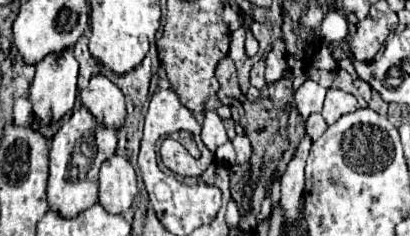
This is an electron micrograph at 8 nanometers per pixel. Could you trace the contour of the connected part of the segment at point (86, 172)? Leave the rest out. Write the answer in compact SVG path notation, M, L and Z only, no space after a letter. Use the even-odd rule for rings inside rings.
M80 106L68 118L52 138L50 146L50 178L48 178L48 204L50 210L60 212L66 218L78 216L86 208L98 202L98 170L104 160L116 152L116 128L106 128L98 122L86 106Z

